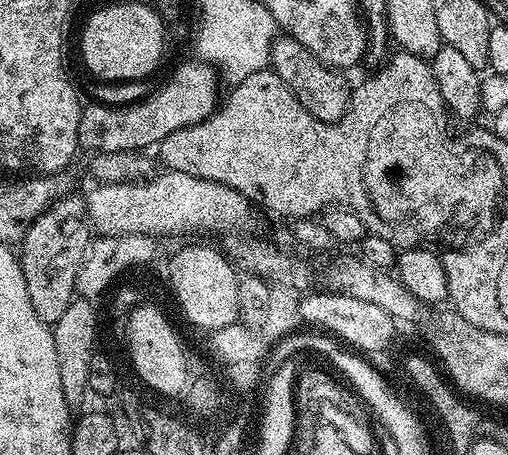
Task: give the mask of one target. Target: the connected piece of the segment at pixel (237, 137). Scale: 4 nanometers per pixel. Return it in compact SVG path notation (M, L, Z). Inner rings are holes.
M396 52L396 55L394 55L377 74L370 75L360 87L357 85L355 89L351 91L351 105L345 114L336 122L323 122L312 116L310 112L299 103L299 100L295 98L294 92L282 82L271 68L254 72L254 76L246 76L246 80L235 83L229 90L232 91L230 91L229 94L227 91L222 105L211 118L202 120L190 128L178 128L178 132L170 132L170 136L166 136L166 140L160 142L158 147L160 156L158 155L158 158L160 162L161 160L165 162L163 165L167 167L167 169L173 170L174 172L186 172L190 176L198 176L202 180L214 180L218 184L233 186L239 194L245 194L249 202L255 204L257 207L265 206L266 209L273 210L274 213L281 214L282 217L288 218L287 220L312 218L313 216L319 215L325 208L347 208L353 213L358 214L368 228L375 227L373 225L377 225L378 219L376 209L372 206L372 200L369 199L364 202L364 190L360 190L361 168L357 162L364 158L364 144L370 142L370 132L374 132L374 124L378 124L378 120L382 120L382 116L386 116L388 108L392 106L392 103L396 102L414 100L415 102L428 104L434 112L445 112L446 110L444 101L442 100L442 92L438 92L438 86L432 75L431 65L429 65L425 59L403 52Z

